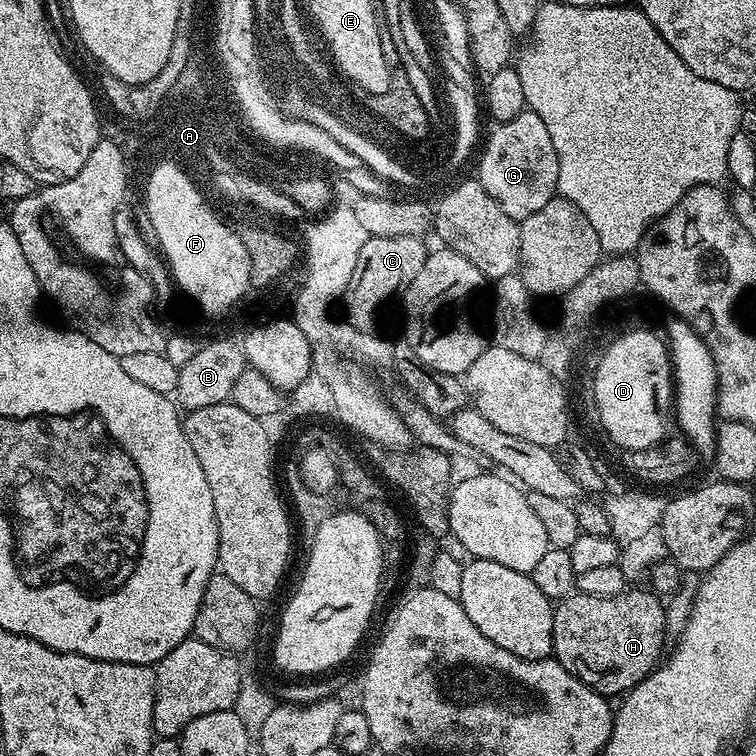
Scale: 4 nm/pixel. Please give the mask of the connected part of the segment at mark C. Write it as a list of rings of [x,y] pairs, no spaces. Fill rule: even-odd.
[[[369,236],[362,250],[358,254],[358,266],[352,275],[352,283],[348,288],[348,316],[347,323],[360,331],[375,333],[377,331],[376,323],[384,316],[384,311],[388,308],[388,303],[399,294],[400,291],[411,289],[414,278],[418,278],[418,270],[426,262],[430,251],[429,245],[424,245],[425,241],[418,236],[399,236],[398,238],[378,238]]]

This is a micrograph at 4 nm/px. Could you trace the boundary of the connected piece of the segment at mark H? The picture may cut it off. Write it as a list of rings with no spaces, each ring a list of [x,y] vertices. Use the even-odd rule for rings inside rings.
[[[625,590],[610,598],[594,598],[581,592],[569,594],[555,605],[552,614],[552,656],[570,674],[574,674],[574,678],[578,678],[601,696],[613,698],[612,696],[627,694],[631,688],[642,685],[659,660],[661,663],[665,648],[664,608],[660,604],[663,604],[661,597],[651,590]]]

